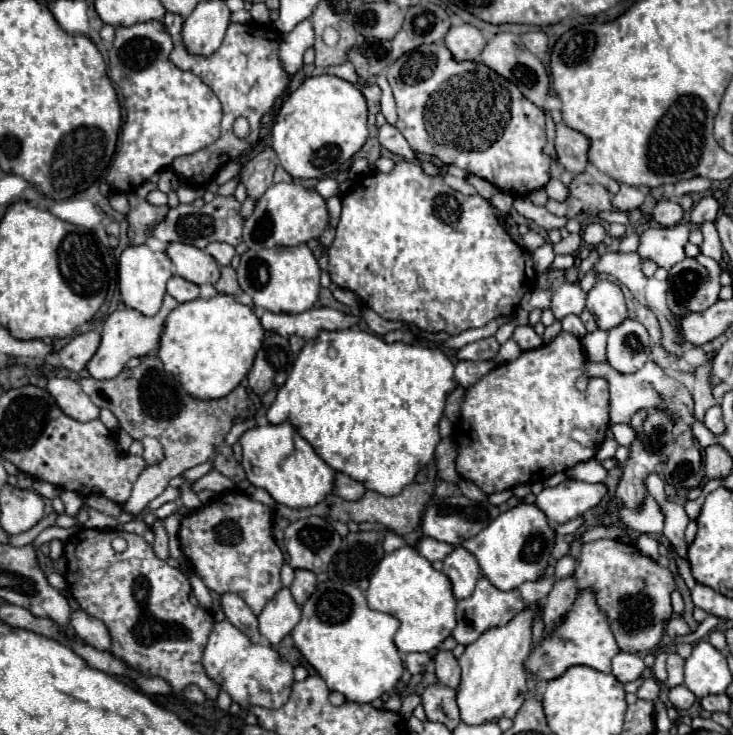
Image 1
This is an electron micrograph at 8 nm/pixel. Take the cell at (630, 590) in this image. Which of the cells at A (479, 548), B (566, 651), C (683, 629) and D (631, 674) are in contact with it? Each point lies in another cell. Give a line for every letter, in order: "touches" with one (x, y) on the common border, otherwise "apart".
A: apart
B: touches (605, 616)
C: touches (667, 622)
D: touches (632, 652)

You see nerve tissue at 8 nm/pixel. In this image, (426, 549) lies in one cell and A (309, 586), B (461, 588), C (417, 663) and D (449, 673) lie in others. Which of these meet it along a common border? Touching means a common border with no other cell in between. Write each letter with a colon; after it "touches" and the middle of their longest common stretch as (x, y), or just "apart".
A: apart
B: touches (449, 553)
C: apart
D: apart

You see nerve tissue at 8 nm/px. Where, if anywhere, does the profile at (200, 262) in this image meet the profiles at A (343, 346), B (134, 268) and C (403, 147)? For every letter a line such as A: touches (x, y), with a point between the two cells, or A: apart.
A: apart
B: touches (169, 259)
C: apart

